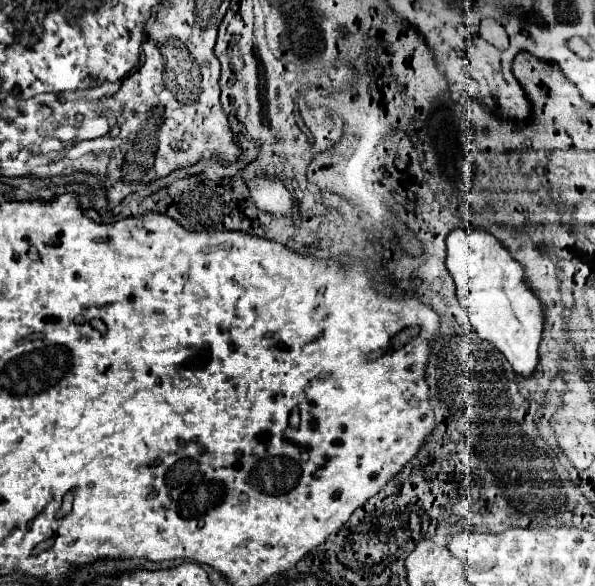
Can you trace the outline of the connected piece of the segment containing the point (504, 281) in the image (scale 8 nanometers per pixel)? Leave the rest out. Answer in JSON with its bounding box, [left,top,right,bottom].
[447,228,545,378]

